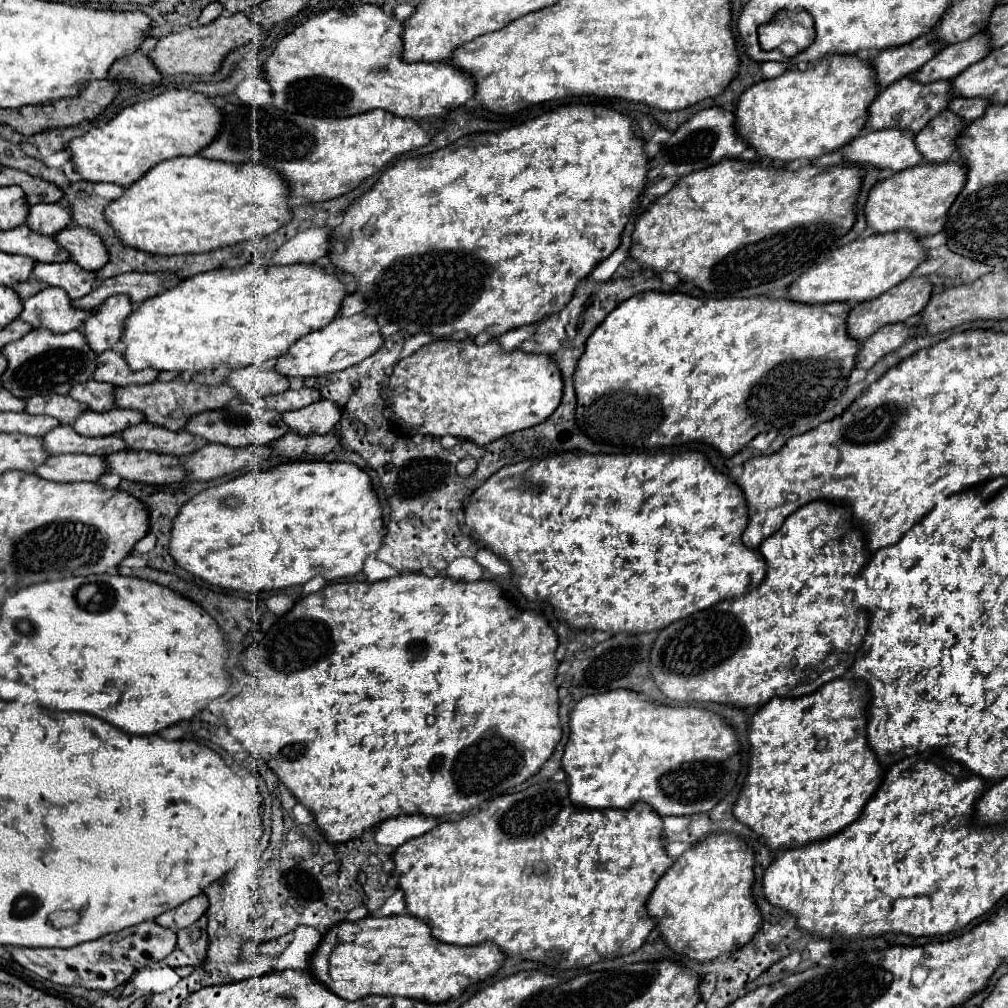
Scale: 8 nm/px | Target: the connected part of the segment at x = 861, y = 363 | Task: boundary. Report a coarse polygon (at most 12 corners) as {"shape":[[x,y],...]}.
{"shape":[[884,325],[862,341],[856,369],[870,369],[896,351],[914,327]]}

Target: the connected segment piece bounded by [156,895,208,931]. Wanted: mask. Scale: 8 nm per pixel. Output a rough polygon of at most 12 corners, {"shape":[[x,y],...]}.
{"shape":[[206,895],[192,897],[156,917],[156,923],[180,931],[208,909]]}

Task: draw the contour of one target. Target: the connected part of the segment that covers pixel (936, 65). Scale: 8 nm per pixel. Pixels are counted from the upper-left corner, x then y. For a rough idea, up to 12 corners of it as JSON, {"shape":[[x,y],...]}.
{"shape":[[984,33],[946,45],[910,75],[918,83],[954,79],[990,51]]}

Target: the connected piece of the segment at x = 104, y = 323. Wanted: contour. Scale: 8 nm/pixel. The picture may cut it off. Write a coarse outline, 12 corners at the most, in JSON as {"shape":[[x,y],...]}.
{"shape":[[112,295],[80,331],[94,353],[118,345],[132,303]]}

